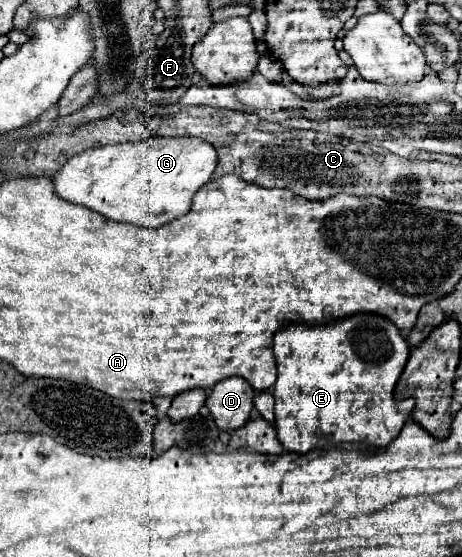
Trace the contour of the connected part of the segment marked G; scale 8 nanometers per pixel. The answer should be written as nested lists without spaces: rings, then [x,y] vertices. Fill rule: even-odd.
[[[148,139],[128,145],[106,145],[100,149],[88,149],[72,157],[64,169],[54,177],[54,191],[60,199],[84,205],[96,213],[102,213],[106,219],[124,221],[142,227],[162,227],[168,221],[174,221],[186,215],[192,207],[192,197],[196,191],[206,185],[216,169],[218,155],[216,149],[202,139]]]

